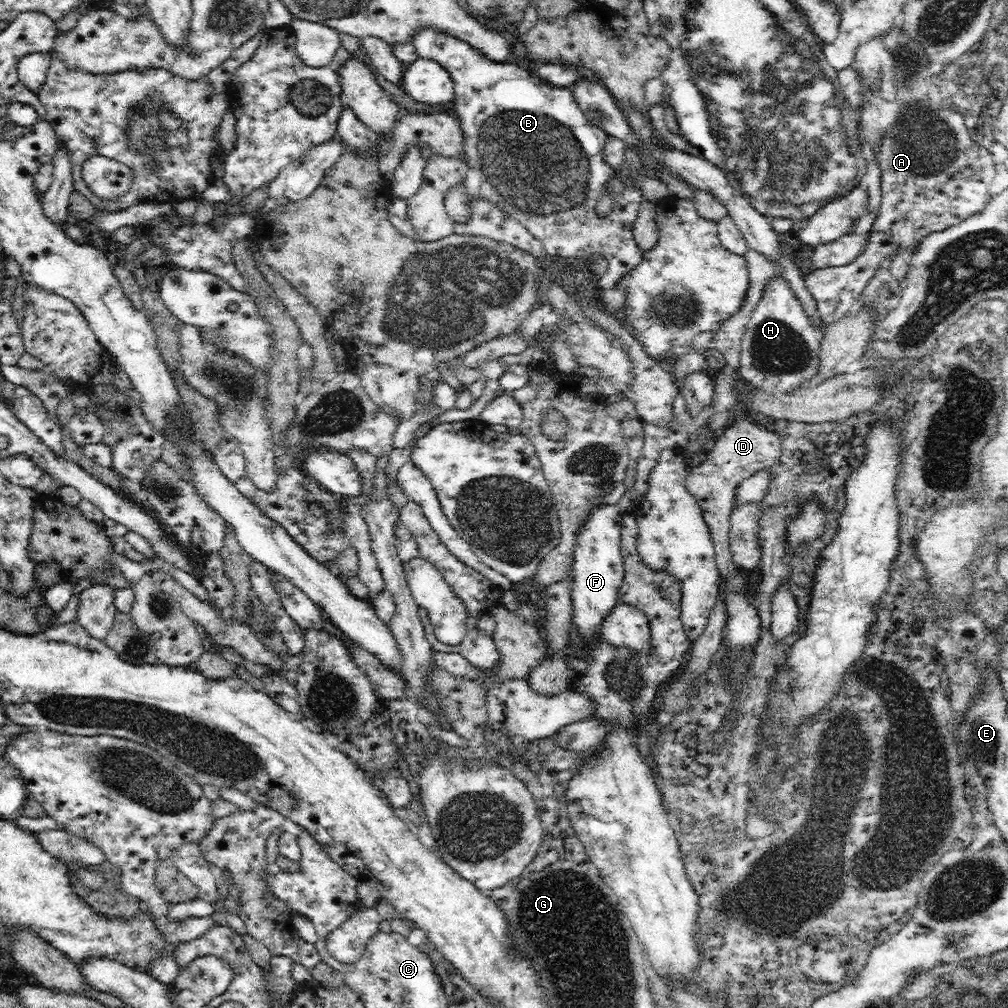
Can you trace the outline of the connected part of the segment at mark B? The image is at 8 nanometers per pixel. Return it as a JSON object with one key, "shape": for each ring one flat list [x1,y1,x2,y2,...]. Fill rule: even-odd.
{"shape":[[434,28,418,29,412,41,420,58,440,63,453,79,455,96,452,102,464,135,462,157,468,170,464,181,444,194,444,207,449,218,457,224,464,224,470,218,471,202,474,199,489,200,535,236,542,243,546,254,579,259,586,257,589,260,593,257,606,259,608,271,599,280,597,292,614,287,626,272,636,268,638,262,642,261,643,250,636,245,632,232,643,201,642,191,636,185,624,185,621,192,615,194,612,210,604,218,596,213,596,204,604,184,617,176,602,155,608,135,584,116,572,90,551,86,516,64,490,60,470,46,469,42]]}

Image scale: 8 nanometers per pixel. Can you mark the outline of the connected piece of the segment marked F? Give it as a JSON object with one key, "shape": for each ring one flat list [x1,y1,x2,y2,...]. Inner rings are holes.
{"shape":[[600,506,590,511,584,528,576,536,573,548,573,622,583,640,590,642,600,637,604,618,619,602,619,592,624,582,625,567,621,554,622,511,616,506]]}

